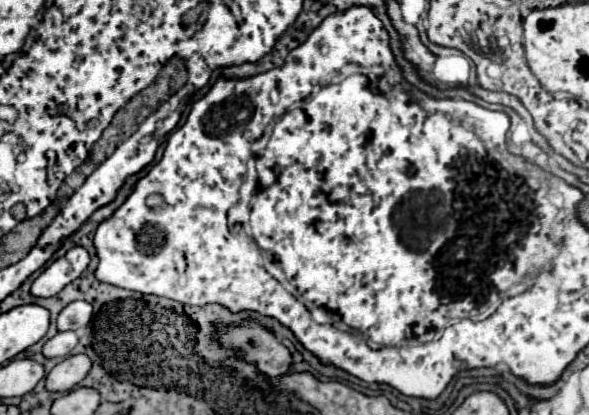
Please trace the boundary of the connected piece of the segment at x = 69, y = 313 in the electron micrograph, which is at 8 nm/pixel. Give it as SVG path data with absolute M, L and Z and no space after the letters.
M86 300L70 302L58 316L58 330L78 330L86 326L92 318L94 308Z

